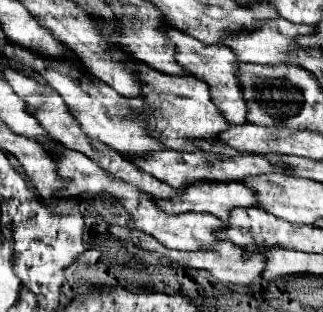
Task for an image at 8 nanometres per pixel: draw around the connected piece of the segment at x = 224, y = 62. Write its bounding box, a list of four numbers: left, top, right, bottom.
[168,29,246,125]

